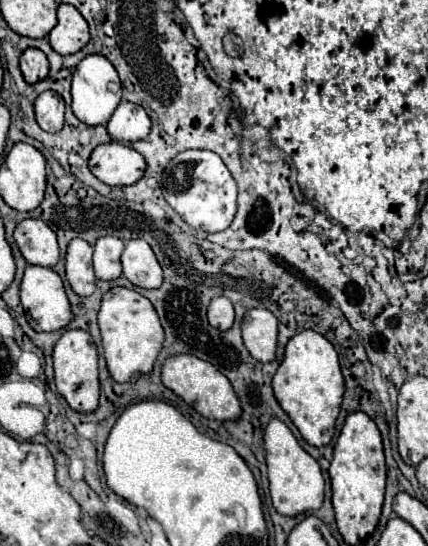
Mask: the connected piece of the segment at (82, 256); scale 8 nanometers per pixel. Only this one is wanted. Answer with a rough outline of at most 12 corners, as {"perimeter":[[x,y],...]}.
{"perimeter":[[72,239],[66,277],[74,293],[94,293],[92,245]]}

